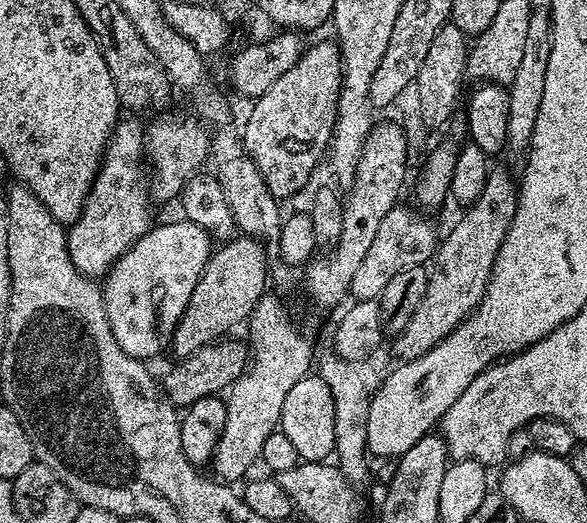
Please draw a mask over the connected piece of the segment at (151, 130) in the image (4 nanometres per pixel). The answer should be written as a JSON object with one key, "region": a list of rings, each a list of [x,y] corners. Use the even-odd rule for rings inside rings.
{"region":[[[171,110],[161,113],[156,122],[145,127],[145,157],[150,165],[151,197],[158,203],[174,201],[182,188],[210,156],[211,135],[205,125],[191,115],[184,116]]]}

